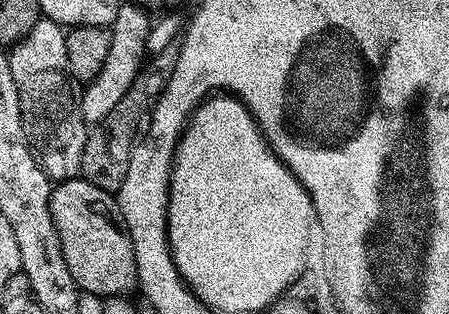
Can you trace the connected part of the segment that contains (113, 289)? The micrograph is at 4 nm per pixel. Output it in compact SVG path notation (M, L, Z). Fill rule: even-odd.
M76 178L58 181L51 189L49 202L73 282L84 293L102 298L130 297L139 287L135 242L132 233L122 228L123 216L115 200L112 193L93 186L93 182Z

